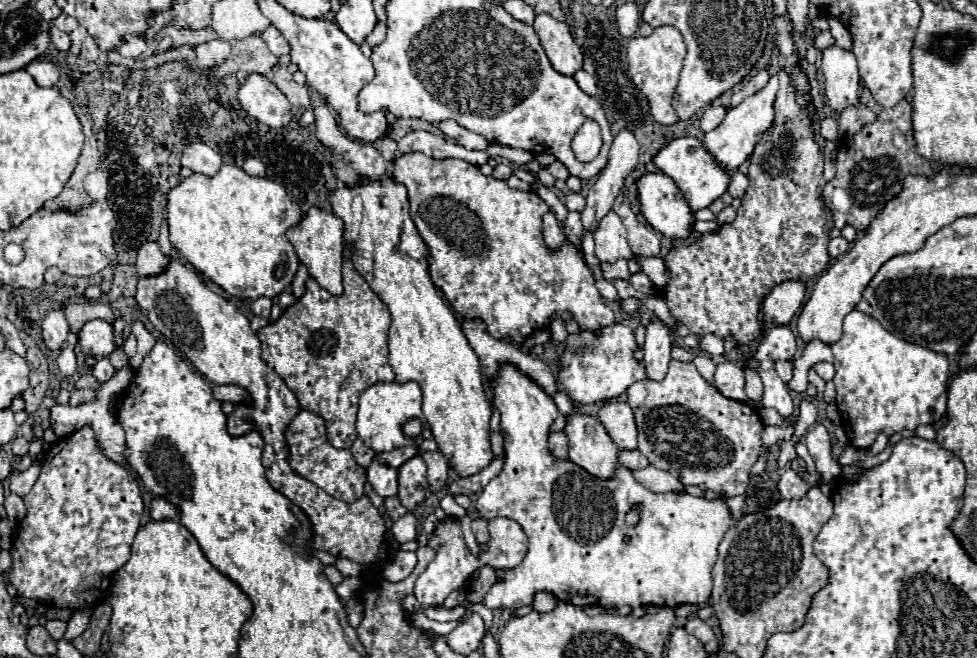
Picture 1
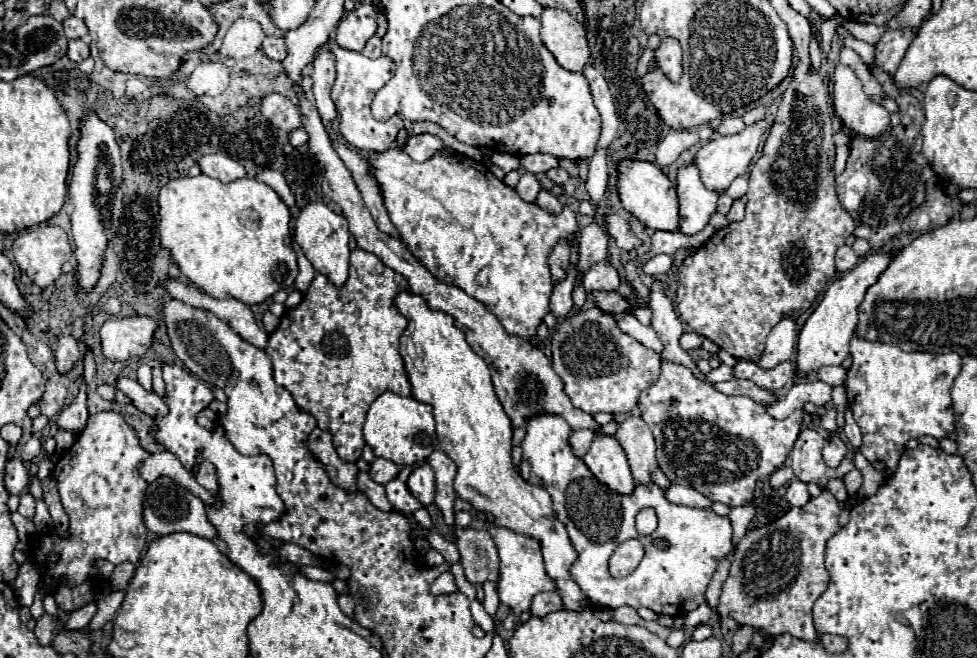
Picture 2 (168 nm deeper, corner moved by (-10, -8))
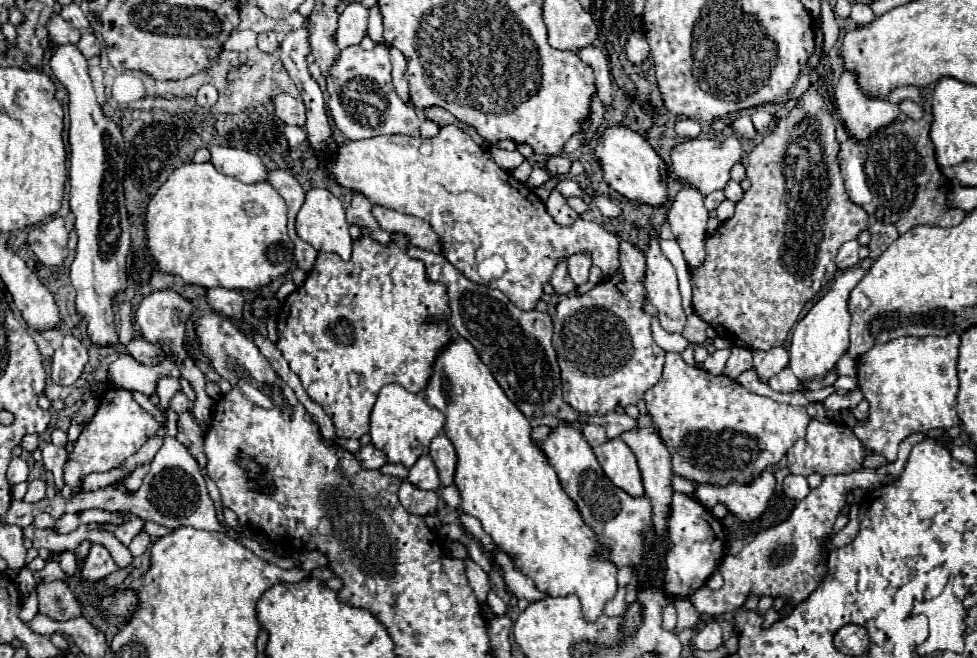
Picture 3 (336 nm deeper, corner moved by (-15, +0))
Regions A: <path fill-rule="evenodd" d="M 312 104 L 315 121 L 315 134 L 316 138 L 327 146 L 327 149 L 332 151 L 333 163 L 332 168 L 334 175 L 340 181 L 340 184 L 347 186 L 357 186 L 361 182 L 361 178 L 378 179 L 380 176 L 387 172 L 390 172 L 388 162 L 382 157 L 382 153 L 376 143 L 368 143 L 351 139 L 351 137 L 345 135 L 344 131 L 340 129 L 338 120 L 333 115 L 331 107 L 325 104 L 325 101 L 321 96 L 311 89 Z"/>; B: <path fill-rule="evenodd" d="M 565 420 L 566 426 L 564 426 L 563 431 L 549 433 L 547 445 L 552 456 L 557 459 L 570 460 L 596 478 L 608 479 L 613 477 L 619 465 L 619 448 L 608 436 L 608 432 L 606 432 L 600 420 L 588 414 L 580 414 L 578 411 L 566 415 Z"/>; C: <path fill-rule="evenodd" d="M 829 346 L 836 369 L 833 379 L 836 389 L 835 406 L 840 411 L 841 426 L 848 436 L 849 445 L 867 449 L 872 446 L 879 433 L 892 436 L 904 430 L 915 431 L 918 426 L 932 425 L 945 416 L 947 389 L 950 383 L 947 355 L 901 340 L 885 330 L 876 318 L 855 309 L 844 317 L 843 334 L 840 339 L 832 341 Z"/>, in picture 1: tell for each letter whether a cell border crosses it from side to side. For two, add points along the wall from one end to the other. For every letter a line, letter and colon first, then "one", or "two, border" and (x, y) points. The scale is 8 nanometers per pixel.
A: one
B: two, border (563, 430), (567, 438), (567, 458)
C: one

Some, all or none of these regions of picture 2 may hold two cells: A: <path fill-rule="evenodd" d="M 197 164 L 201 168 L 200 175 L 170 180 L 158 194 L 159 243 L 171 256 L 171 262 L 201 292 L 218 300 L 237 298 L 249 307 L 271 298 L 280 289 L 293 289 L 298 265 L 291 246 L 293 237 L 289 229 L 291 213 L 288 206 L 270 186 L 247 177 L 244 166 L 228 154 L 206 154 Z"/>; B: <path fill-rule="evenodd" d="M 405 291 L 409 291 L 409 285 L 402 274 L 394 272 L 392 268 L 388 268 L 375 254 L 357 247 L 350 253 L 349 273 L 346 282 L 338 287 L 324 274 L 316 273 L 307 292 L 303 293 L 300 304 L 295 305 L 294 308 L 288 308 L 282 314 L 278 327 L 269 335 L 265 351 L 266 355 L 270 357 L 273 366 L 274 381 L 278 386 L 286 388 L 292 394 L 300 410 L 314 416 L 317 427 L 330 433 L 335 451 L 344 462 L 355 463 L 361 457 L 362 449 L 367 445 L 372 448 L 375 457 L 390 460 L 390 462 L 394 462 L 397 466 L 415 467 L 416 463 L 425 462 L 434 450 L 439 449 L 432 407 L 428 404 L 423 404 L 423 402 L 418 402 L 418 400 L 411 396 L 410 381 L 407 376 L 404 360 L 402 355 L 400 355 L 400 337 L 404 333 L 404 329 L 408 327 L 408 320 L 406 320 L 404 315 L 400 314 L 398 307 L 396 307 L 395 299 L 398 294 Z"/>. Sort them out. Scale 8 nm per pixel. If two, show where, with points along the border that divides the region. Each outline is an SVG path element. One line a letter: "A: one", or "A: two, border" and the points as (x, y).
A: two, border (201, 173), (219, 179), (224, 183), (246, 177)
B: two, border (410, 395), (384, 391), (369, 406), (362, 424), (362, 435), (366, 444)

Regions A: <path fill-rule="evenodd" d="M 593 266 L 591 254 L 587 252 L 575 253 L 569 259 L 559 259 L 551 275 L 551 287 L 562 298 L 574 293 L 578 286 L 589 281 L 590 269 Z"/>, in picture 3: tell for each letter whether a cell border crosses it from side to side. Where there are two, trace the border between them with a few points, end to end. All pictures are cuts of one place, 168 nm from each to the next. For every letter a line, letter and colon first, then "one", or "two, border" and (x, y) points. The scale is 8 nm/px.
A: two, border (568, 259), (567, 274), (577, 286)

